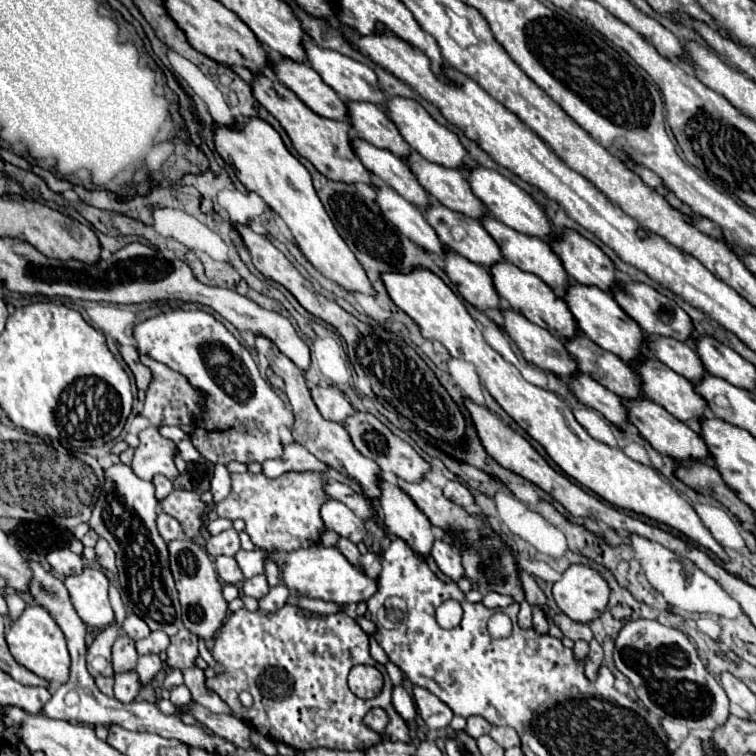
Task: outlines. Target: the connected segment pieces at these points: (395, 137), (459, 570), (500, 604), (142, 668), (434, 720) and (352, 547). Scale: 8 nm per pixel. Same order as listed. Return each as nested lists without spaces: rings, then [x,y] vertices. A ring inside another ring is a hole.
[[[346,102],[350,112],[350,122],[356,132],[356,136],[368,140],[370,144],[376,144],[376,148],[384,148],[398,158],[404,160],[412,148],[408,148],[408,142],[404,136],[400,136],[400,130],[392,120],[388,120],[388,114],[380,110],[376,104],[368,102]]]
[[[436,538],[434,540],[434,544],[432,544],[432,558],[436,560],[436,564],[438,564],[438,568],[448,576],[448,578],[452,578],[454,582],[458,582],[462,576],[464,576],[464,568],[462,568],[462,564],[460,564],[460,552],[452,546],[452,544],[448,544],[446,540],[442,540],[442,538]]]
[[[497,592],[486,593],[482,600],[482,603],[489,609],[504,608],[504,606],[508,606],[512,602],[514,600],[510,596],[502,596],[502,594],[498,594]]]
[[[146,654],[146,656],[138,656],[138,664],[136,664],[136,672],[140,676],[142,684],[148,684],[154,680],[154,676],[158,674],[158,670],[162,668],[162,660],[158,658],[158,654]]]
[[[420,686],[414,688],[414,702],[416,702],[418,714],[424,718],[428,728],[446,728],[454,718],[452,710],[426,688],[420,688]]]
[[[340,538],[338,540],[338,544],[336,544],[336,548],[350,560],[350,562],[354,562],[356,564],[356,560],[360,558],[360,552],[358,552],[358,548],[356,548],[356,544],[352,544],[350,540],[344,540],[344,538]]]

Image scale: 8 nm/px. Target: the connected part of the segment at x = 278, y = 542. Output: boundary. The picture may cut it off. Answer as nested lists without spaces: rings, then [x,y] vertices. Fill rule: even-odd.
[[[288,472],[280,478],[266,478],[264,474],[232,474],[232,490],[230,494],[216,504],[216,512],[222,518],[236,520],[242,518],[246,522],[246,532],[258,548],[264,550],[280,550],[292,552],[300,548],[310,548],[320,542],[320,534],[324,532],[324,522],[320,518],[320,506],[328,500],[328,494],[322,490],[324,478],[316,472]]]

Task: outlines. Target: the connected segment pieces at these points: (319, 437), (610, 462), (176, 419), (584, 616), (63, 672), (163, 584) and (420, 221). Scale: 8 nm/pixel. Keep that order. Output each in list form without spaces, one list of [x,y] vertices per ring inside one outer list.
[[[258,334],[258,336],[254,338],[254,344],[256,344],[258,354],[264,354],[264,356],[268,358],[270,368],[272,368],[278,376],[282,376],[282,380],[284,380],[284,384],[286,384],[286,390],[284,390],[284,392],[286,392],[288,402],[290,402],[290,406],[292,406],[292,410],[294,410],[294,416],[296,416],[296,422],[294,422],[294,428],[292,428],[294,440],[296,440],[298,444],[302,444],[306,450],[310,450],[318,460],[322,460],[322,462],[328,464],[330,468],[334,468],[334,470],[346,474],[348,478],[354,478],[354,480],[360,484],[360,488],[364,490],[366,496],[378,498],[378,496],[380,496],[380,490],[378,490],[378,486],[376,486],[376,476],[378,476],[380,468],[376,466],[376,462],[364,458],[364,456],[354,448],[354,444],[352,444],[352,440],[350,440],[350,436],[348,436],[348,432],[346,432],[346,428],[344,428],[342,424],[324,420],[324,418],[320,416],[320,412],[318,412],[314,400],[312,400],[312,396],[310,396],[310,390],[308,390],[308,386],[306,386],[306,382],[304,382],[302,370],[300,370],[292,360],[288,360],[288,358],[276,348],[276,344],[272,344],[272,340],[268,340],[266,336],[260,336],[260,334]]]
[[[414,268],[408,274],[382,272],[382,282],[390,300],[416,322],[424,338],[442,342],[454,358],[462,358],[476,366],[478,376],[484,388],[492,394],[492,398],[524,432],[528,432],[546,450],[546,454],[560,466],[564,474],[568,474],[570,478],[574,478],[576,482],[580,482],[606,502],[624,510],[632,510],[636,514],[644,514],[656,522],[668,524],[726,560],[722,546],[702,524],[694,508],[672,488],[672,484],[666,478],[662,478],[654,468],[634,462],[620,448],[612,448],[604,442],[594,440],[578,424],[570,406],[564,400],[560,400],[550,390],[526,382],[520,370],[510,362],[506,362],[484,340],[482,330],[468,314],[462,300],[446,286],[442,278],[438,278],[434,272],[426,268]]]
[[[138,354],[138,356],[140,356],[140,362],[152,370],[152,382],[150,382],[150,386],[146,390],[146,400],[144,400],[142,414],[154,426],[164,426],[164,424],[174,424],[174,426],[194,424],[194,420],[198,418],[200,394],[188,384],[188,380],[182,374],[174,372],[166,364],[160,364],[160,362],[152,360],[150,356],[144,356],[144,354]]]
[[[572,564],[552,590],[558,608],[580,624],[588,624],[604,614],[610,592],[612,590],[600,572],[584,564]]]
[[[30,604],[22,612],[20,618],[12,622],[12,626],[6,630],[6,642],[10,646],[10,652],[18,664],[24,668],[32,670],[40,678],[54,682],[54,684],[64,684],[68,680],[68,670],[70,670],[70,654],[66,648],[64,634],[60,626],[54,622],[54,618],[40,606],[40,604]]]
[[[122,462],[106,468],[104,476],[106,482],[88,524],[116,552],[122,602],[126,610],[140,616],[150,630],[162,630],[174,636],[182,626],[180,602],[168,566],[168,548],[156,530],[158,500],[154,496],[154,484],[150,480],[140,480],[132,468]]]
[[[378,184],[376,188],[378,194],[378,206],[382,214],[400,230],[404,236],[408,236],[412,242],[416,242],[420,248],[434,252],[438,256],[444,256],[446,246],[442,240],[436,236],[436,230],[424,220],[424,212],[418,210],[414,204],[404,200],[396,190],[392,190],[386,184]]]

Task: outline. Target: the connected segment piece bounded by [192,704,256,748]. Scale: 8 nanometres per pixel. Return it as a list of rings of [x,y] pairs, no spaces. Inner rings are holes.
[[[194,704],[194,712],[196,720],[200,720],[202,724],[206,724],[216,736],[220,736],[222,740],[228,740],[230,744],[236,744],[236,748],[256,748],[250,742],[250,734],[248,734],[248,724],[238,720],[236,716],[230,714],[214,714],[208,712],[208,708]]]

